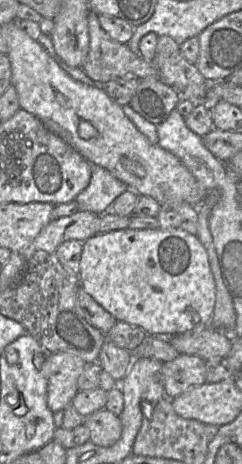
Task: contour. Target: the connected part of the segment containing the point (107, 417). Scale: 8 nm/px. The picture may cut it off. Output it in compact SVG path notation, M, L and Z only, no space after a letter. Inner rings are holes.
M100 409L84 417L83 423L90 432L90 441L101 447L114 445L122 435L120 417L107 410Z

